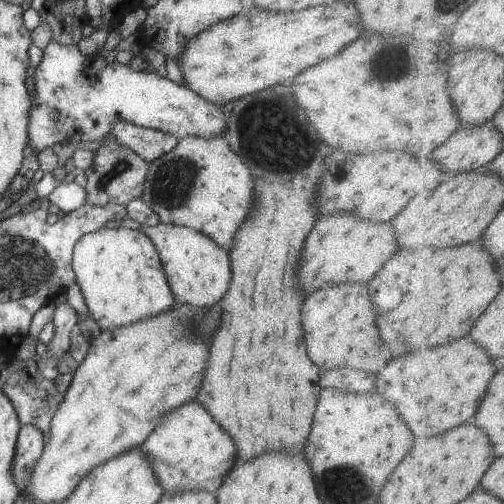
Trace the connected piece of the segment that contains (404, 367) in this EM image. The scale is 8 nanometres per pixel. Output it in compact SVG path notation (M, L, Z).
M463 338L463 340L451 342L449 346L439 346L433 350L413 350L411 354L393 358L377 374L375 388L385 400L389 400L395 408L399 408L403 422L409 426L409 430L413 432L415 438L421 438L421 436L429 438L429 436L447 432L463 422L469 422L477 414L477 408L483 402L495 372L497 372L497 368L491 362L489 354L481 346L477 346L471 338Z

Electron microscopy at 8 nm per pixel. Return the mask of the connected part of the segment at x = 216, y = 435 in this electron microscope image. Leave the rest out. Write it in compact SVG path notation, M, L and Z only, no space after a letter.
M197 400L187 401L169 411L140 444L140 449L150 462L154 477L168 493L204 490L215 494L235 458L233 440L221 426L213 424L213 418Z

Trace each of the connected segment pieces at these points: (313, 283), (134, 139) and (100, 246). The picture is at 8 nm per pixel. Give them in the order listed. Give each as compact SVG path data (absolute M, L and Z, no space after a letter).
M349 212L321 216L305 238L301 250L301 266L297 268L299 286L305 294L311 294L315 288L341 282L369 282L371 276L391 258L395 252L393 230L387 222L381 224L365 222Z
M117 121L108 138L130 148L139 158L150 163L169 152L177 144L178 138L172 134L140 127L125 121Z
M113 225L84 234L73 245L71 268L88 313L101 331L162 313L176 301L153 243L139 230Z

